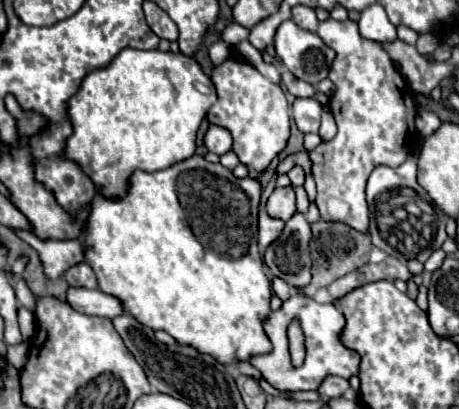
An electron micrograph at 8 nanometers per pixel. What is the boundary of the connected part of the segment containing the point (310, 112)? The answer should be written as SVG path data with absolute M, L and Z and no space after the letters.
M296 98L292 104L292 118L300 132L318 132L322 106L314 98Z

